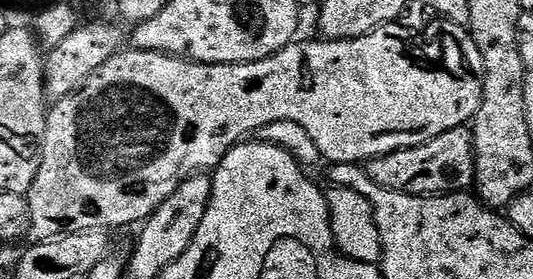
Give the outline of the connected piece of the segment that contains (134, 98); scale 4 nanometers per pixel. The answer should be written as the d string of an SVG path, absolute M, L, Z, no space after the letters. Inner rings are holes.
M393 22L381 24L380 27L358 38L349 40L316 40L297 39L286 45L280 52L266 57L258 62L249 64L203 64L193 60L183 60L181 56L167 56L164 52L147 52L146 50L121 50L115 56L98 66L90 78L86 78L84 85L75 94L55 101L47 109L48 121L44 127L42 147L40 149L40 169L28 191L28 205L30 206L30 228L28 236L33 241L55 240L58 236L69 236L75 232L89 232L90 230L113 230L124 228L127 224L139 225L148 219L184 180L197 174L215 170L222 162L224 155L235 144L245 139L247 132L259 133L261 128L274 122L294 122L314 138L314 146L318 146L321 157L325 161L337 164L350 162L359 164L373 160L376 156L390 154L398 150L406 150L418 146L422 142L430 142L430 138L438 138L438 134L446 134L446 130L463 128L476 116L478 106L482 102L484 93L484 63L482 54L478 54L478 46L474 42L472 33L462 24L447 22L436 24L429 32L412 33L403 28L403 23Z

